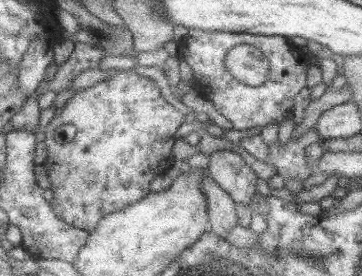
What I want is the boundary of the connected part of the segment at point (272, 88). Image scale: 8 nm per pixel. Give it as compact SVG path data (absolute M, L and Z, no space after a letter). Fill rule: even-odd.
M190 29L178 43L178 53L185 58L189 67L193 70L193 81L200 95L219 110L219 113L226 117L233 129L243 131L251 127L267 127L270 123L281 125L283 121L289 119L294 111L295 96L307 87L307 69L310 67L311 54L305 49L296 46L289 38L272 35L255 35L247 32L213 31L202 29ZM239 44L249 44L258 47L267 57L271 64L270 74L267 81L259 87L251 87L241 83L230 74L225 67L224 57L228 51Z

